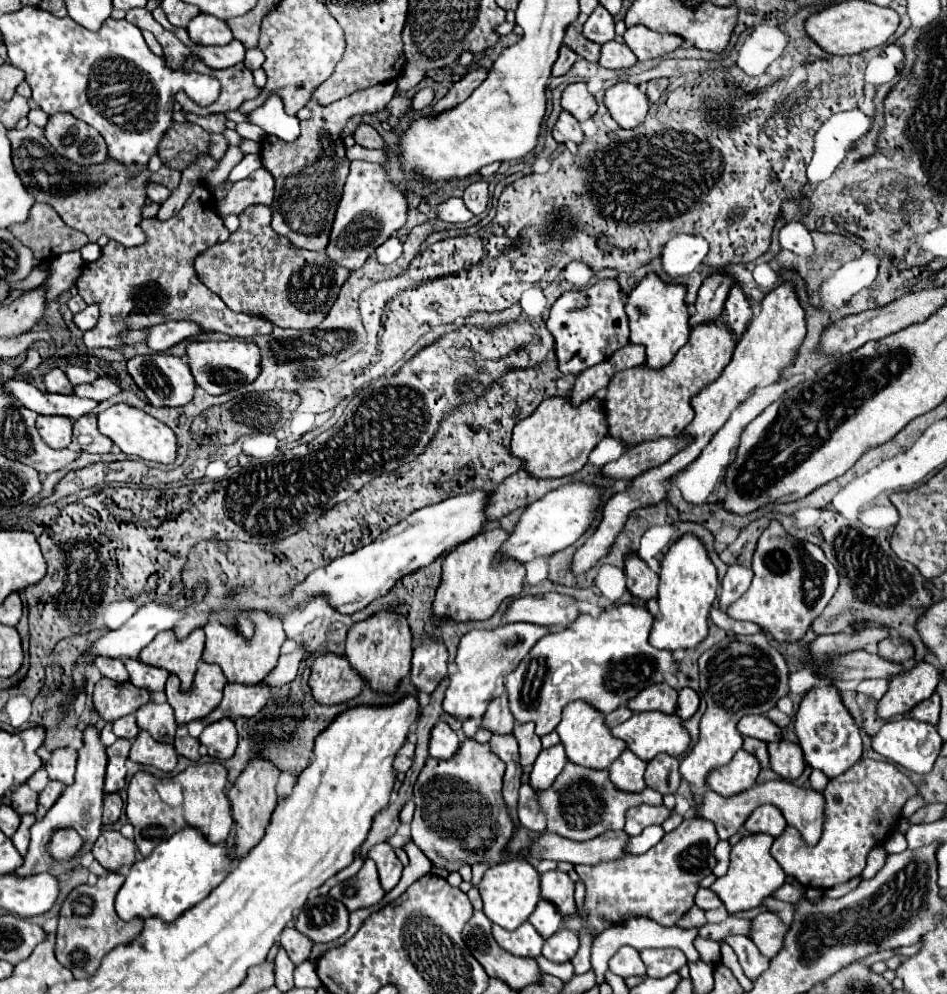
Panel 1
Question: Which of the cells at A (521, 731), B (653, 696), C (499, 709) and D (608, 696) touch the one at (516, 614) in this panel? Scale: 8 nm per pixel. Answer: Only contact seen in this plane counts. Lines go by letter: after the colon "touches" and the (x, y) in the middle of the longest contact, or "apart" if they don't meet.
A: apart
B: apart
C: apart
D: touches (573, 621)

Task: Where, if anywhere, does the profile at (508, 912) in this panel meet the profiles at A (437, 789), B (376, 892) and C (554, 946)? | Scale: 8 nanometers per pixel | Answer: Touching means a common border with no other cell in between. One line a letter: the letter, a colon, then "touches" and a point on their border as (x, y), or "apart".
A: touches (498, 862)
B: apart
C: apart

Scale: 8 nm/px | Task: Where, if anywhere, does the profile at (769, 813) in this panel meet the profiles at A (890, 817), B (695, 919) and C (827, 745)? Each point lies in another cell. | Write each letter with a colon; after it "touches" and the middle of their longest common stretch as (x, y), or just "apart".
A: touches (781, 833)
B: apart
C: apart

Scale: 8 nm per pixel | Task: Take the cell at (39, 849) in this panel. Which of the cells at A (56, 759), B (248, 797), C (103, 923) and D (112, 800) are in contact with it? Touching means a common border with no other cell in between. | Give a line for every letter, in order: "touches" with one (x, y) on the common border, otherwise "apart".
A: touches (75, 770)
B: apart
C: apart
D: touches (102, 809)

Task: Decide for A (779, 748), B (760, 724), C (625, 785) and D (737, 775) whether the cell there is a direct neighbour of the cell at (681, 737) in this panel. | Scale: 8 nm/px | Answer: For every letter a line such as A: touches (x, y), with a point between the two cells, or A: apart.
A: apart
B: apart
C: touches (636, 755)
D: apart

